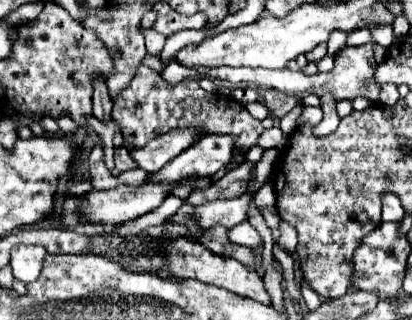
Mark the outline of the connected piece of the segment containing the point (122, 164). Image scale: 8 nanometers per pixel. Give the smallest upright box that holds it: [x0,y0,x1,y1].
[115,146,137,172]

